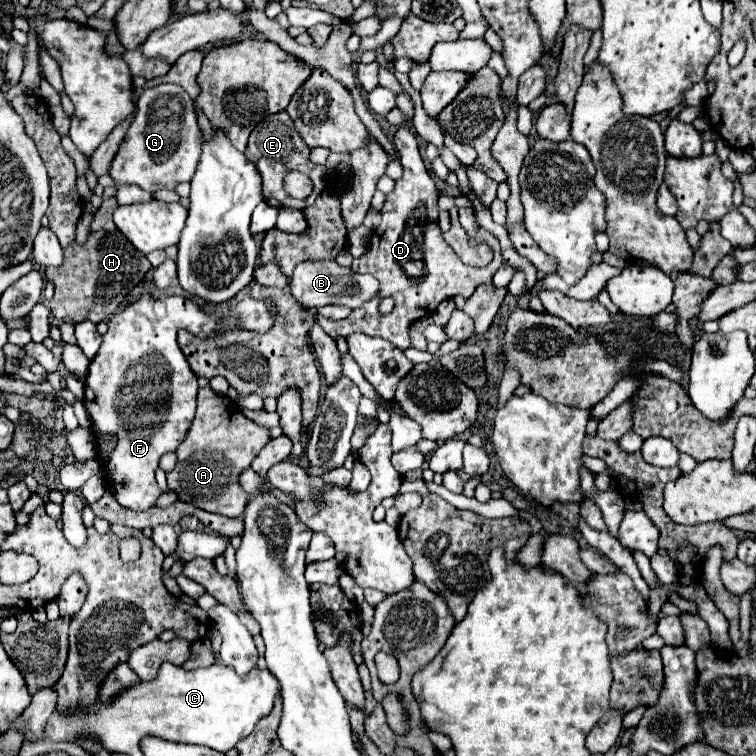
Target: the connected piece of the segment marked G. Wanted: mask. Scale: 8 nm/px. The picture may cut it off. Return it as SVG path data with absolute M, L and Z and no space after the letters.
M159 84L139 94L135 118L111 164L111 178L119 184L137 184L143 190L173 190L195 174L203 150L203 134L189 94L177 84Z

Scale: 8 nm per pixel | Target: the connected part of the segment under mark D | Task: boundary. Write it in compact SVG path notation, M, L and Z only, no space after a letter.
M401 92L397 96L397 108L403 112L405 122L399 126L393 144L399 152L401 164L403 164L403 176L395 182L395 190L387 194L383 210L381 210L381 224L375 230L377 238L371 238L369 250L353 260L351 270L359 274L373 274L379 280L379 296L393 296L395 298L395 308L387 316L379 316L379 298L369 300L361 308L353 310L345 320L331 322L323 316L319 316L319 324L323 330L337 338L337 336L349 336L353 332L363 332L369 336L381 336L389 342L393 342L399 350L409 348L409 326L421 318L427 318L433 314L433 310L443 302L445 298L453 298L461 294L463 298L469 298L473 290L479 284L491 282L493 274L499 270L503 264L501 252L499 252L499 242L491 232L482 227L477 227L475 223L474 209L462 207L458 214L460 223L466 231L469 231L470 237L474 237L476 243L486 242L493 250L493 262L483 266L483 268L473 268L473 266L463 266L459 262L459 256L449 248L449 244L441 236L441 228L437 224L437 198L439 190L429 176L421 154L419 146L415 140L415 134L411 132L409 124L413 122L413 100L407 92Z

